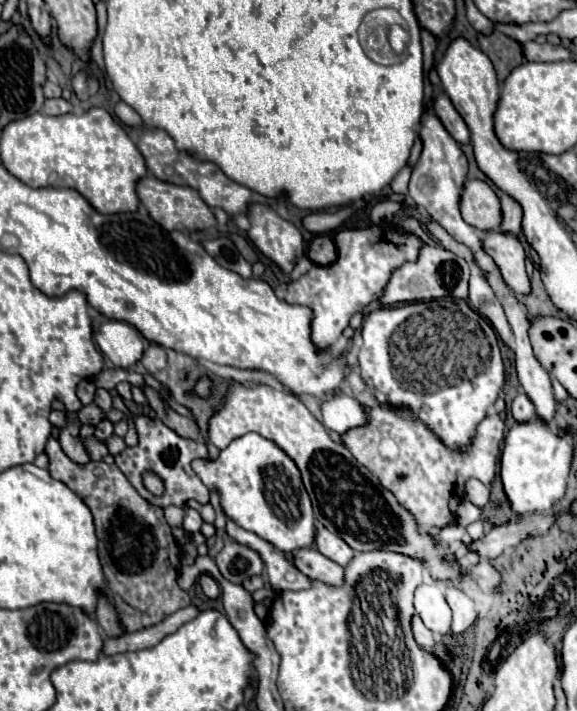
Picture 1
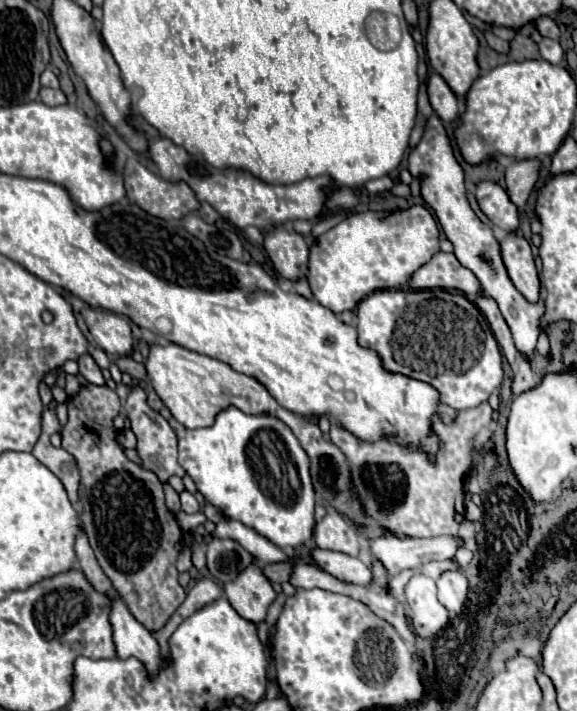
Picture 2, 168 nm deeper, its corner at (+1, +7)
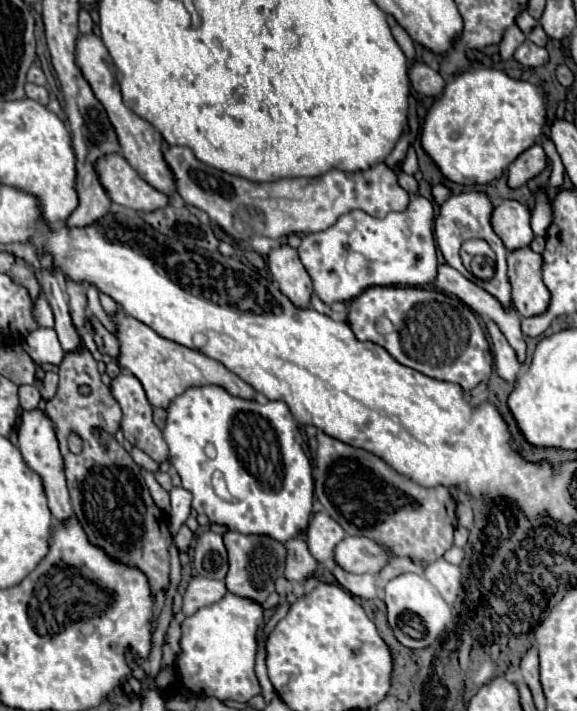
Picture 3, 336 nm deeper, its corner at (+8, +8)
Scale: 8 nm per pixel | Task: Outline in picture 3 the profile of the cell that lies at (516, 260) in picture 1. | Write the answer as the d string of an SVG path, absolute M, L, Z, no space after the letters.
M529 247L515 249L507 253L507 265L509 265L509 283L511 283L511 299L521 317L533 317L537 313L545 313L549 305L549 291L545 289L541 281L541 255L533 253Z

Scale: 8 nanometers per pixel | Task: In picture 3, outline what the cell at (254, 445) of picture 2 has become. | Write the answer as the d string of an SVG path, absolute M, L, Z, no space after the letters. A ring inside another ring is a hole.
M207 385L207 387L195 387L195 389L187 389L183 395L179 395L167 409L167 425L163 429L163 437L165 437L165 443L169 445L169 453L171 453L171 463L175 467L175 471L179 473L181 481L183 481L183 487L193 495L193 509L197 509L197 513L205 513L209 517L211 523L221 523L221 525L227 525L231 531L237 531L237 533L245 533L245 535L267 535L279 543L285 543L293 537L297 537L299 533L303 533L307 529L307 523L309 523L309 517L311 517L311 507L313 507L313 477L311 477L311 463L303 451L303 437L301 437L301 431L293 419L293 415L289 413L287 405L283 401L245 401L245 399L239 399L239 397L231 397L229 393L225 393L225 389L217 387L217 385ZM233 421L235 421L235 453L233 453L233 435L231 435L231 427L233 427ZM211 443L215 449L217 449L217 455L215 459L209 459L205 455L205 445ZM213 471L221 471L223 477L225 477L225 483L227 483L227 489L231 493L231 497L235 499L233 503L227 503L223 501L221 497L217 497L213 493L213 485L211 485L211 477L213 477Z

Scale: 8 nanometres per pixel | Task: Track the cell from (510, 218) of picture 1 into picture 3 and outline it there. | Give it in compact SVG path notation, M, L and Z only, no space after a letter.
M533 145L525 153L521 153L517 161L509 165L507 185L511 189L517 189L525 185L529 179L533 179L535 175L539 175L543 169L545 169L545 151L541 145Z

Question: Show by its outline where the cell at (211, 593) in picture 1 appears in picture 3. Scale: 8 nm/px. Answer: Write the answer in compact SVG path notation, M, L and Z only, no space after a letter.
M181 525L181 529L177 531L175 535L175 545L179 551L189 551L189 545L191 545L191 539L193 539L193 533L189 531L187 525Z

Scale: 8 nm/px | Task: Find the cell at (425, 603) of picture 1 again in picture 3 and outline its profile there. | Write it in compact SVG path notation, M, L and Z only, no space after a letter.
M403 573L385 585L385 603L389 611L389 625L399 639L409 649L423 649L435 641L435 637L451 623L451 609L437 593L437 589L423 577L415 573Z

